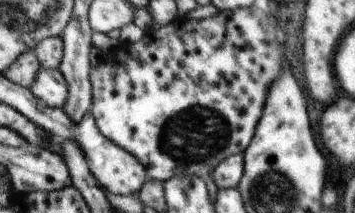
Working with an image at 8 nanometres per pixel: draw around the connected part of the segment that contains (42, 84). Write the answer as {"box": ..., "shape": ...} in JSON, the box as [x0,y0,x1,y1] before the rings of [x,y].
{"box":[29,67,69,108],"shape":[[[41,67],[29,88],[40,101],[50,107],[63,108],[69,98],[66,77],[59,69],[48,70]]]}

